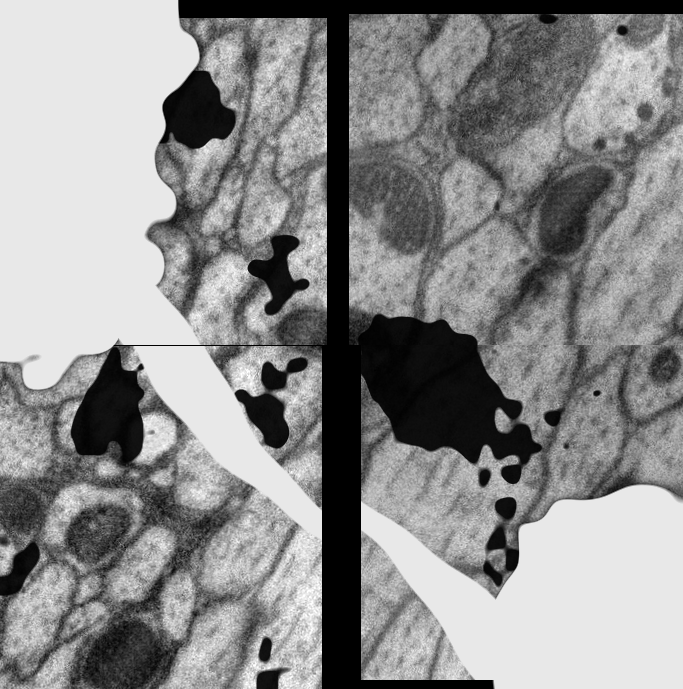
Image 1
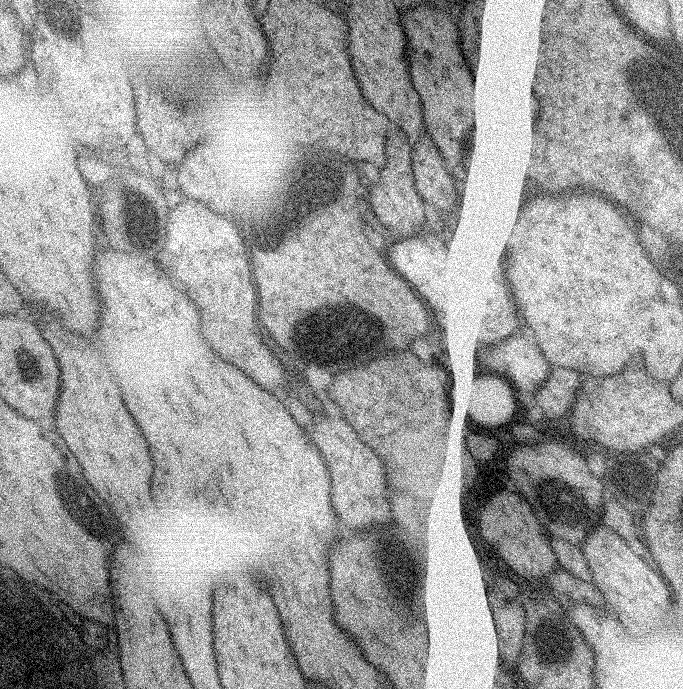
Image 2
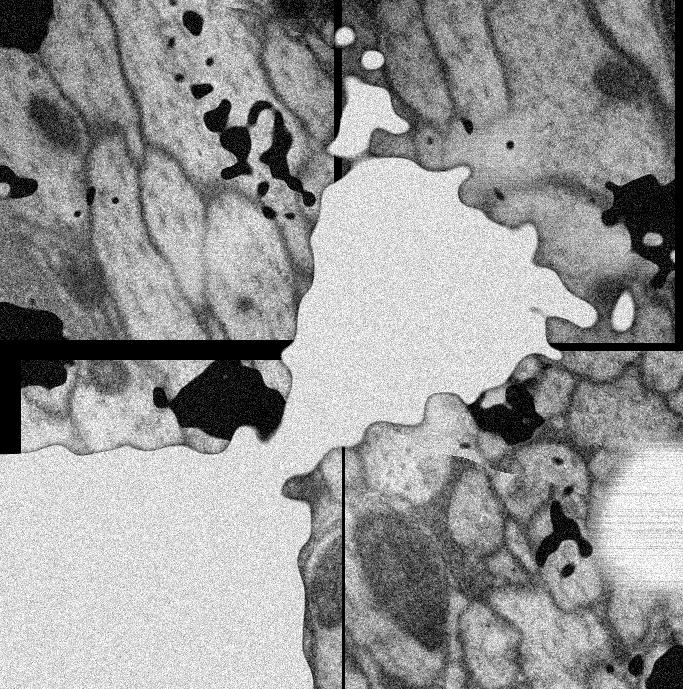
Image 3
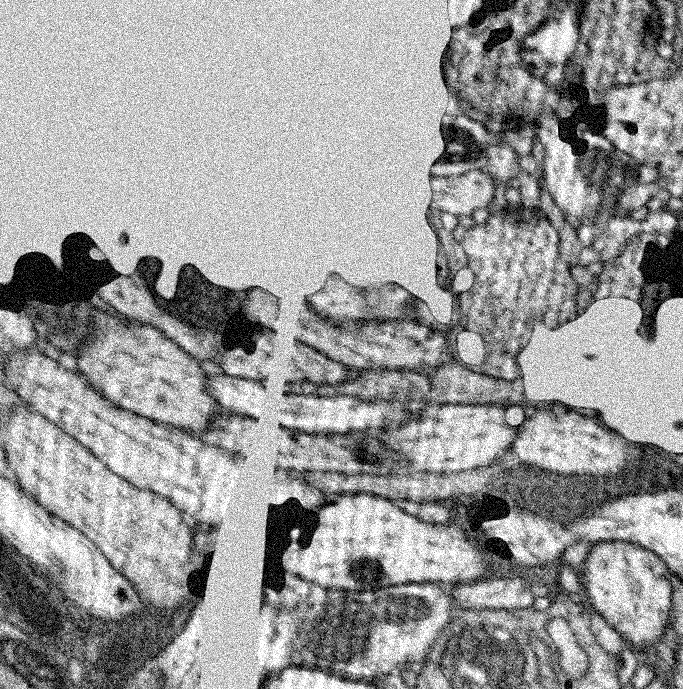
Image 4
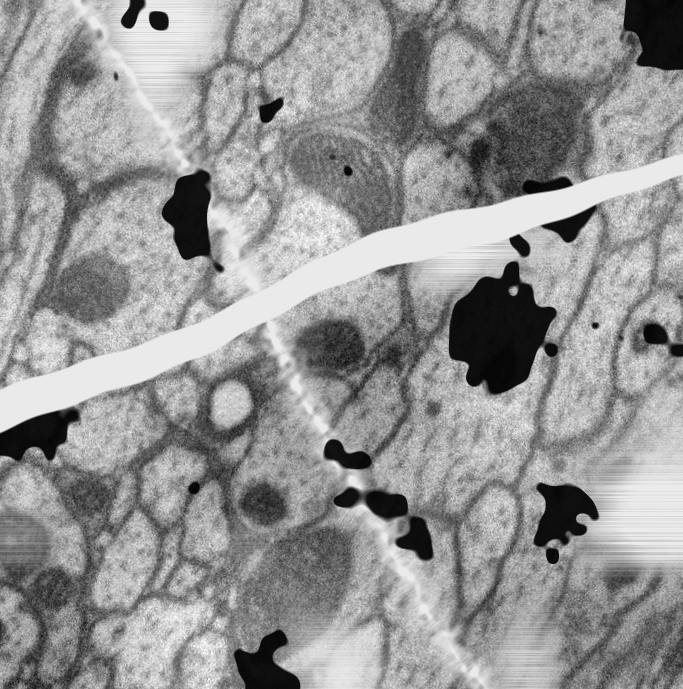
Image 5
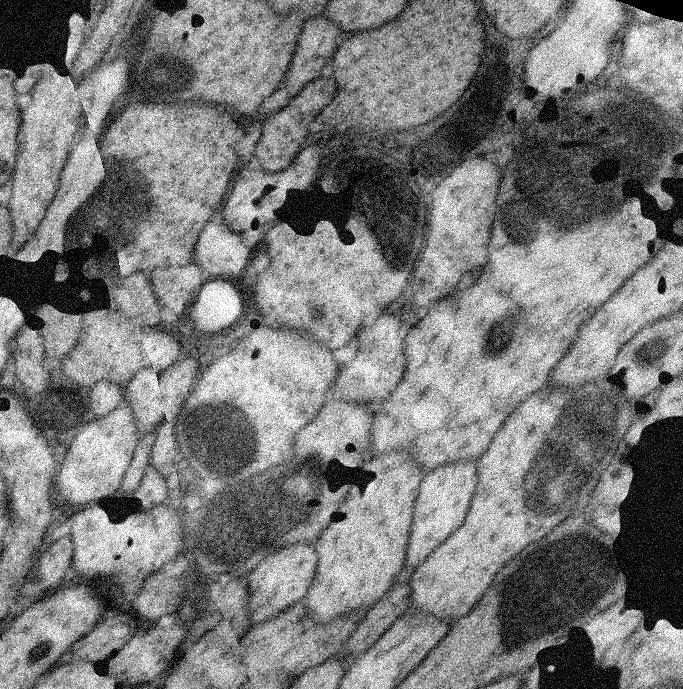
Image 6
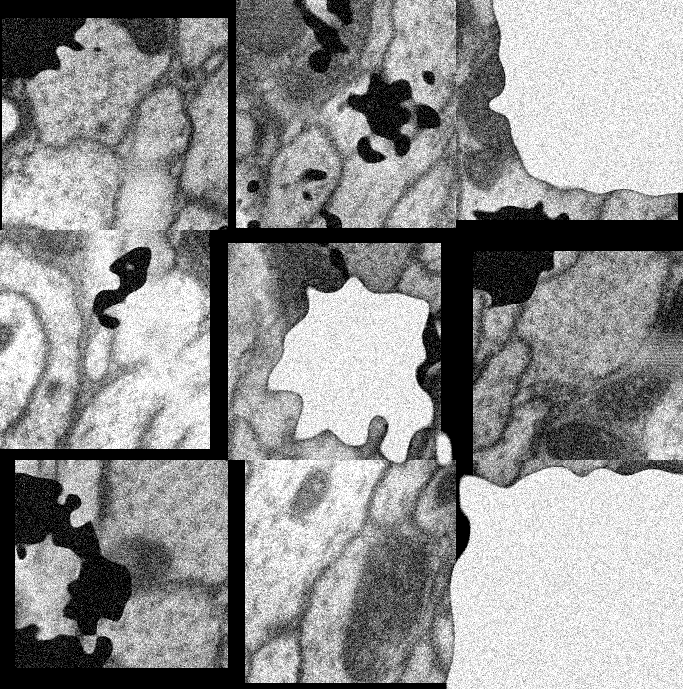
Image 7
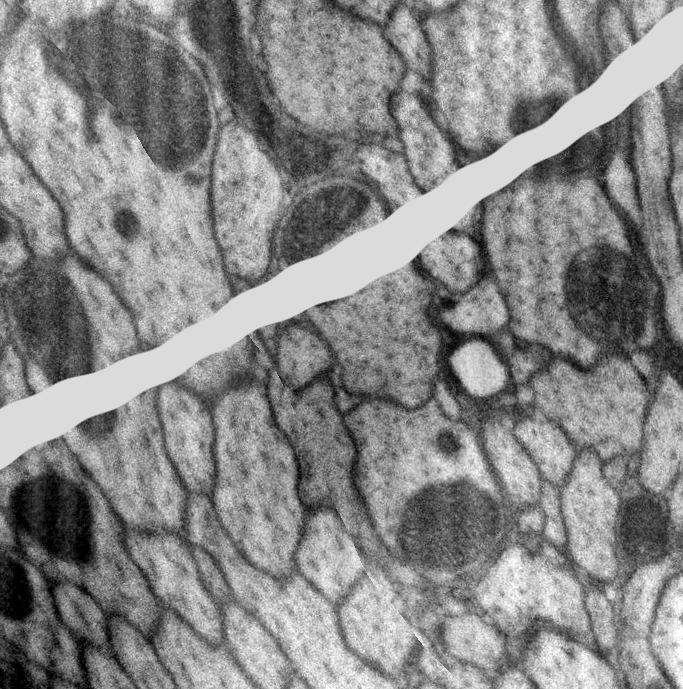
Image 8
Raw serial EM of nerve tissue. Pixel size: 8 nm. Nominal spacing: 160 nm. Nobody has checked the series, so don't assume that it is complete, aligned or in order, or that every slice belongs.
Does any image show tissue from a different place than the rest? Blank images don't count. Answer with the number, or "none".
4

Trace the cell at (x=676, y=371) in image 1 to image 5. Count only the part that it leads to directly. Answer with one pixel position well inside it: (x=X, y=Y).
(x=646, y=349)

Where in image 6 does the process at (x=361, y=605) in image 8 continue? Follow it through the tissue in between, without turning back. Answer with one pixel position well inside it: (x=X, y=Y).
(x=202, y=684)

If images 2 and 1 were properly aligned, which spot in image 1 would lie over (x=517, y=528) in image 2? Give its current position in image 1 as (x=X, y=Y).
(x=147, y=544)

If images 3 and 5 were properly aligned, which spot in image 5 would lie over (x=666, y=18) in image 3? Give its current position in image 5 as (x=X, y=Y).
(x=29, y=13)

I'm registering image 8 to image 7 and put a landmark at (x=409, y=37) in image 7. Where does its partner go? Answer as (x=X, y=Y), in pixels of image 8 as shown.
(x=274, y=501)

